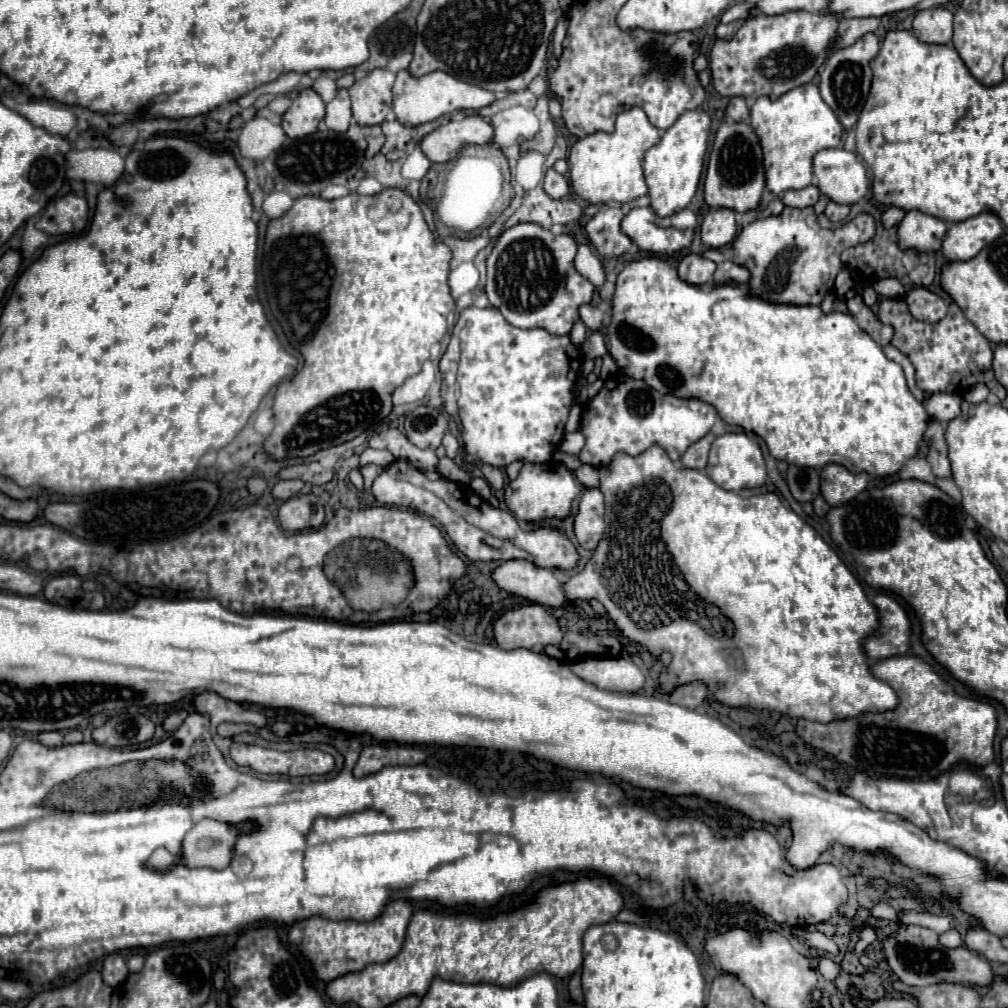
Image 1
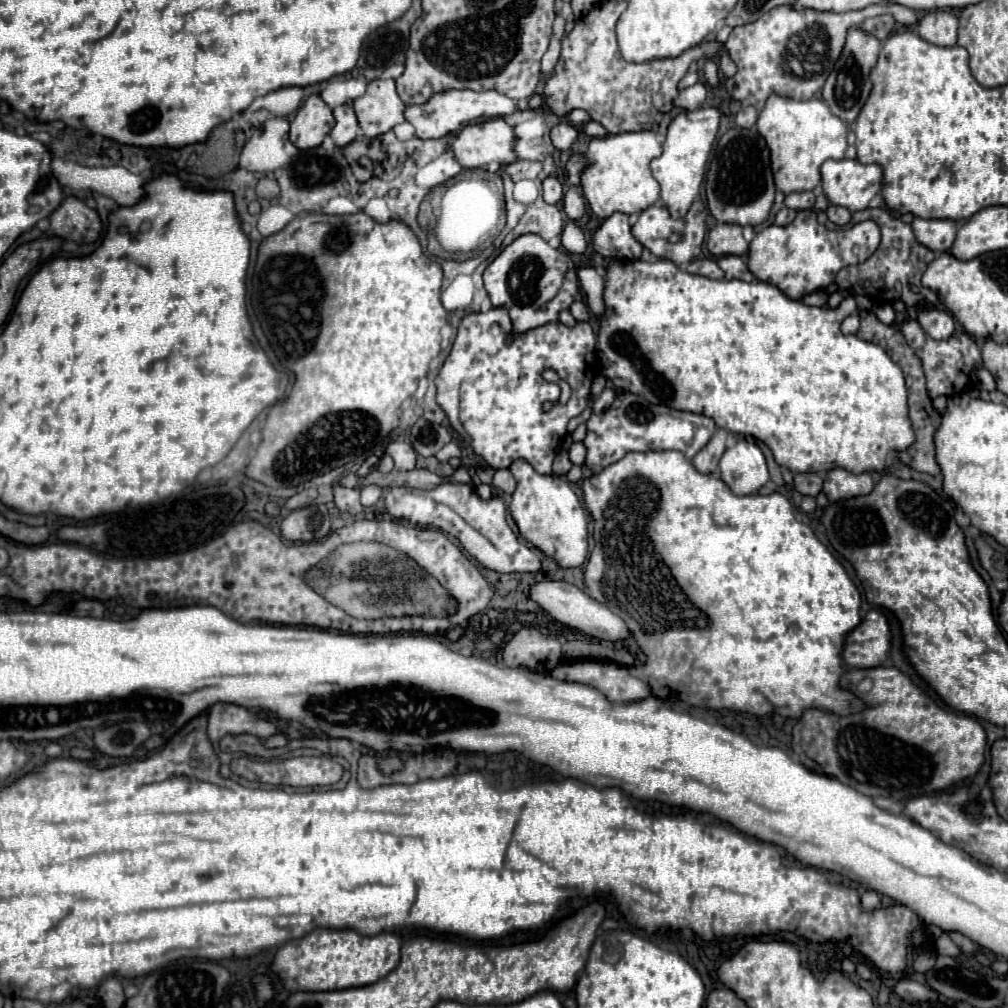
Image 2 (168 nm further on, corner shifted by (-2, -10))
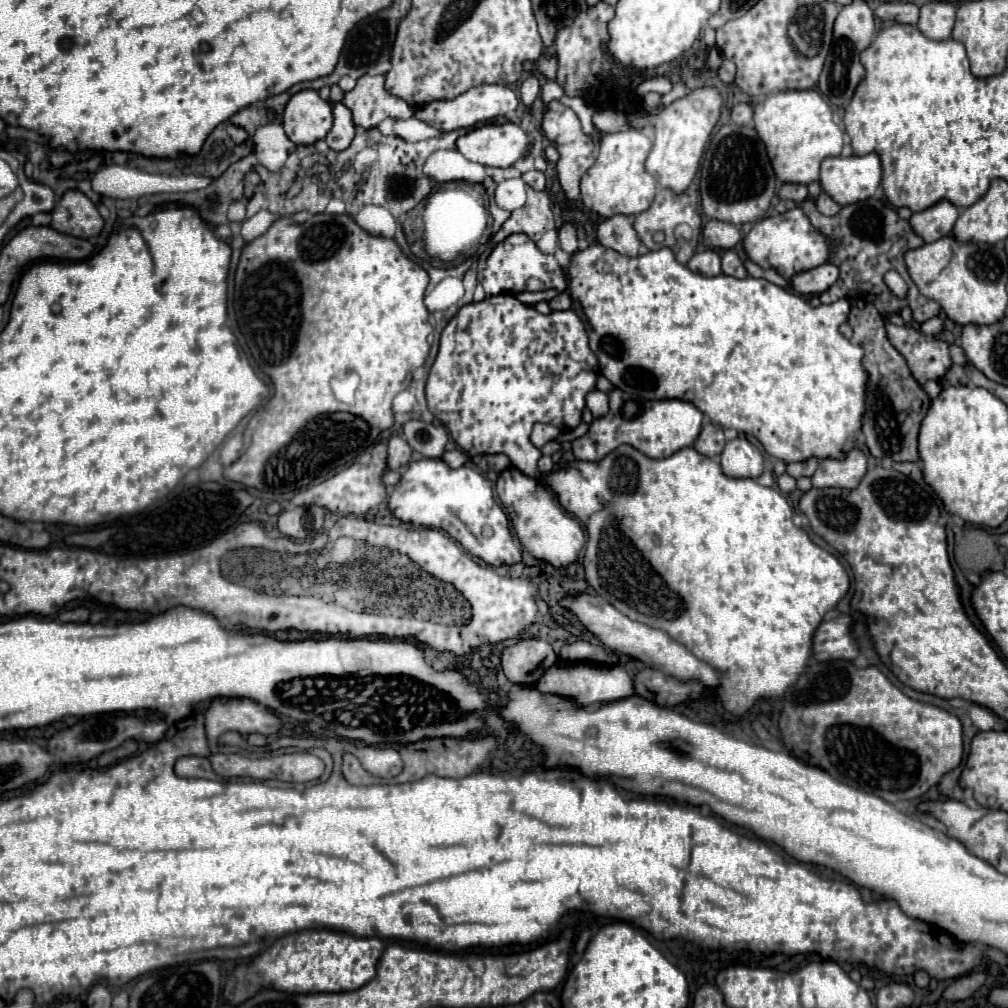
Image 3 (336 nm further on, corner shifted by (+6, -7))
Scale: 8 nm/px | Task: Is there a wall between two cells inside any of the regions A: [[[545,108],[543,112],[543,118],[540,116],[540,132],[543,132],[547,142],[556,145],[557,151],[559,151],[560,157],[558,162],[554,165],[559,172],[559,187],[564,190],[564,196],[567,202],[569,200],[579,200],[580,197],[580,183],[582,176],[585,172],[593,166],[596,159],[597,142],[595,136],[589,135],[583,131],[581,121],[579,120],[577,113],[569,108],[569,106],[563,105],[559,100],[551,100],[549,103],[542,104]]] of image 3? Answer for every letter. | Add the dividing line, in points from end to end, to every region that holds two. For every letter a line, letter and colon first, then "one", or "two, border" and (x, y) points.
A: one

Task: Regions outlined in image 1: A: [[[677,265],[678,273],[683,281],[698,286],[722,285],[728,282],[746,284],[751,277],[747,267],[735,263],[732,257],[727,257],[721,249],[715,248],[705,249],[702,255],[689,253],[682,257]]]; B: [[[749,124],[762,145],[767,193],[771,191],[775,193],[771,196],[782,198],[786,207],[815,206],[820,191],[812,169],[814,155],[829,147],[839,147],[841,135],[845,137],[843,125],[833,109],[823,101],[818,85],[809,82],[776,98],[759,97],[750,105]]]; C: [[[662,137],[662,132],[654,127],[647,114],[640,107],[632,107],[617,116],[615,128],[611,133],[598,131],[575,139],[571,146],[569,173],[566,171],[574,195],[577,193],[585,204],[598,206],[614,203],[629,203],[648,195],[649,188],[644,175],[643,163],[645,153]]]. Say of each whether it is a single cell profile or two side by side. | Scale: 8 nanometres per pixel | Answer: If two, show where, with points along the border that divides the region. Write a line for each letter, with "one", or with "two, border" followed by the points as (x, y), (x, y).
A: two, border (701, 256), (709, 258), (716, 264), (712, 274), (712, 283)
B: two, border (814, 183), (812, 182), (801, 188), (791, 188), (782, 197)
C: one

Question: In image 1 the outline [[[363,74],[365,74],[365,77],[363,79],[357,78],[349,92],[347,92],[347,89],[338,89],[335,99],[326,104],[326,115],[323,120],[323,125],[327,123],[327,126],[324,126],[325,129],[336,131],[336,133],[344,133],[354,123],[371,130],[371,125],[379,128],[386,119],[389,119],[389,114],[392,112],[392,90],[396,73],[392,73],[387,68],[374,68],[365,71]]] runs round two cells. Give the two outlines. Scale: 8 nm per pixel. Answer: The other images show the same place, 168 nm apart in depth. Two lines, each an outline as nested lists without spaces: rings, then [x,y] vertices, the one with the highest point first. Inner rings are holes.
[[[374,68],[365,71],[363,74],[365,74],[365,77],[363,79],[357,78],[354,85],[349,89],[349,96],[352,102],[353,123],[371,130],[371,125],[379,128],[386,119],[389,119],[389,114],[392,112],[392,90],[396,80],[396,73],[392,73],[387,68]]]
[[[338,89],[335,99],[326,104],[326,115],[323,120],[325,129],[344,133],[354,122],[352,115],[352,102],[347,89]]]

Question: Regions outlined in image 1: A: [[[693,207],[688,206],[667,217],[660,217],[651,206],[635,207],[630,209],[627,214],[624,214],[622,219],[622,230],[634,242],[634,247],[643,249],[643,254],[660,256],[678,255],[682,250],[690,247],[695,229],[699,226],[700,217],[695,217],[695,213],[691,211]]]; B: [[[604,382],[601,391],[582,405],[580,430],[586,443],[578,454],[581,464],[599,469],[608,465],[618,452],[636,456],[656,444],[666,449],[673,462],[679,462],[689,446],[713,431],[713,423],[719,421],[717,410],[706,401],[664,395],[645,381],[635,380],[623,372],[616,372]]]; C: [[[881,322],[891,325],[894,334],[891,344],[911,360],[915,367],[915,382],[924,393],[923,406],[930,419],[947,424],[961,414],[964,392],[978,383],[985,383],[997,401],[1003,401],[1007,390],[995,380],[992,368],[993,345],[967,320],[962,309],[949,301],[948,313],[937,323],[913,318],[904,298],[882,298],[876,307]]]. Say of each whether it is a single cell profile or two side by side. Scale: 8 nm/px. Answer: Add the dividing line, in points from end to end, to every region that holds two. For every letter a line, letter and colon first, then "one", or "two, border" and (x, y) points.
A: one
B: one
C: two, border (925, 397), (933, 392), (948, 392), (961, 397)

